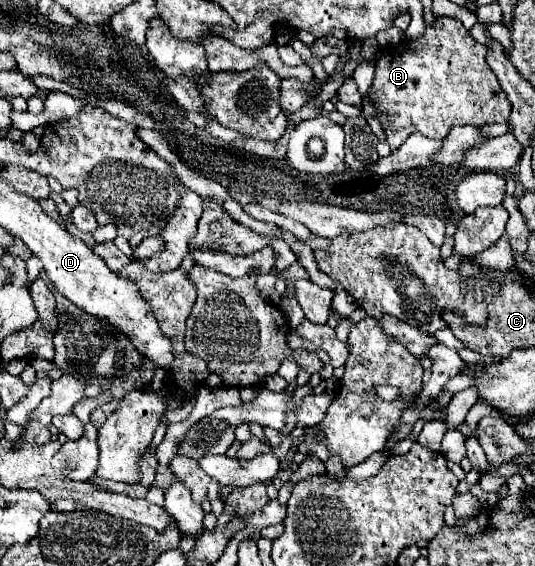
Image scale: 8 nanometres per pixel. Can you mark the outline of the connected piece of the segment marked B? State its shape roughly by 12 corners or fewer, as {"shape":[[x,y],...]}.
{"shape":[[439,16],[377,56],[391,150],[507,122],[487,48]]}

